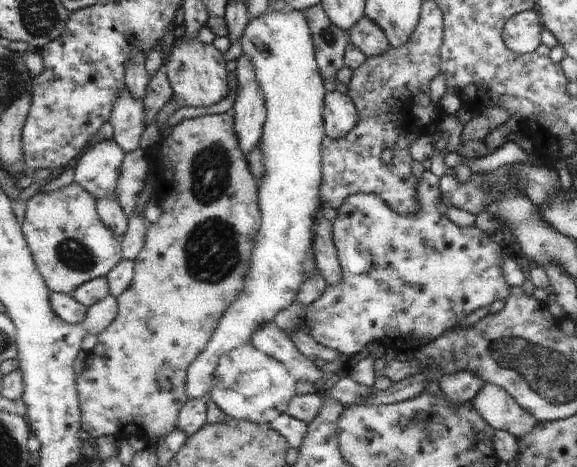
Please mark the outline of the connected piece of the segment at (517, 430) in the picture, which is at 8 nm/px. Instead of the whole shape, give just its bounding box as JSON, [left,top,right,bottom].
[471,384,537,439]

